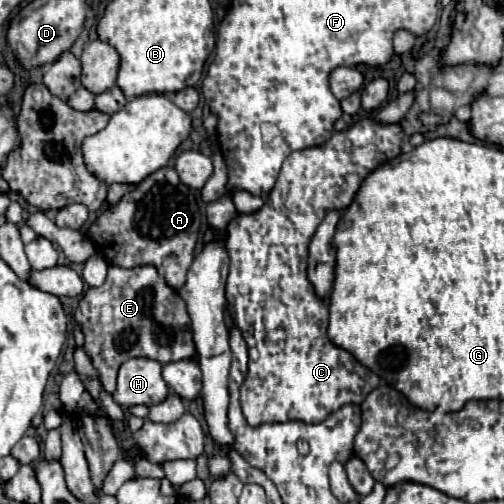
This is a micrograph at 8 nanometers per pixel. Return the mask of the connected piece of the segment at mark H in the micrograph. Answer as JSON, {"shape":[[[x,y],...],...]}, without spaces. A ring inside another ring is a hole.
{"shape":[[[128,359],[118,373],[114,401],[128,405],[154,405],[168,397],[168,385],[162,379],[162,365],[152,359]]]}

